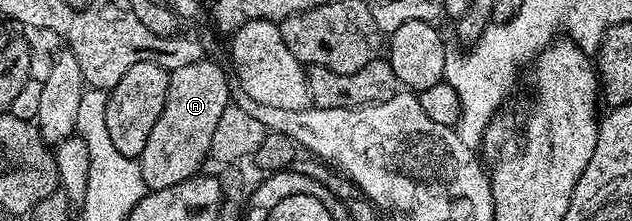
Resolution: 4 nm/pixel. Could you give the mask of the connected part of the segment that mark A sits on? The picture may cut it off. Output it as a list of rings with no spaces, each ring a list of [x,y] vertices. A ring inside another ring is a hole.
[[[201,60],[194,64],[186,64],[186,68],[178,68],[171,71],[168,76],[168,95],[166,96],[166,104],[162,108],[162,116],[158,116],[158,124],[154,124],[154,129],[150,131],[150,140],[146,140],[146,148],[142,148],[139,156],[140,171],[142,172],[142,180],[148,190],[161,190],[162,188],[170,188],[174,184],[182,184],[182,180],[187,178],[195,178],[201,173],[200,166],[210,158],[210,139],[214,137],[214,124],[218,124],[219,118],[222,117],[222,112],[230,105],[230,94],[228,98],[228,78],[224,75],[224,70],[216,62],[208,62],[209,60]]]

